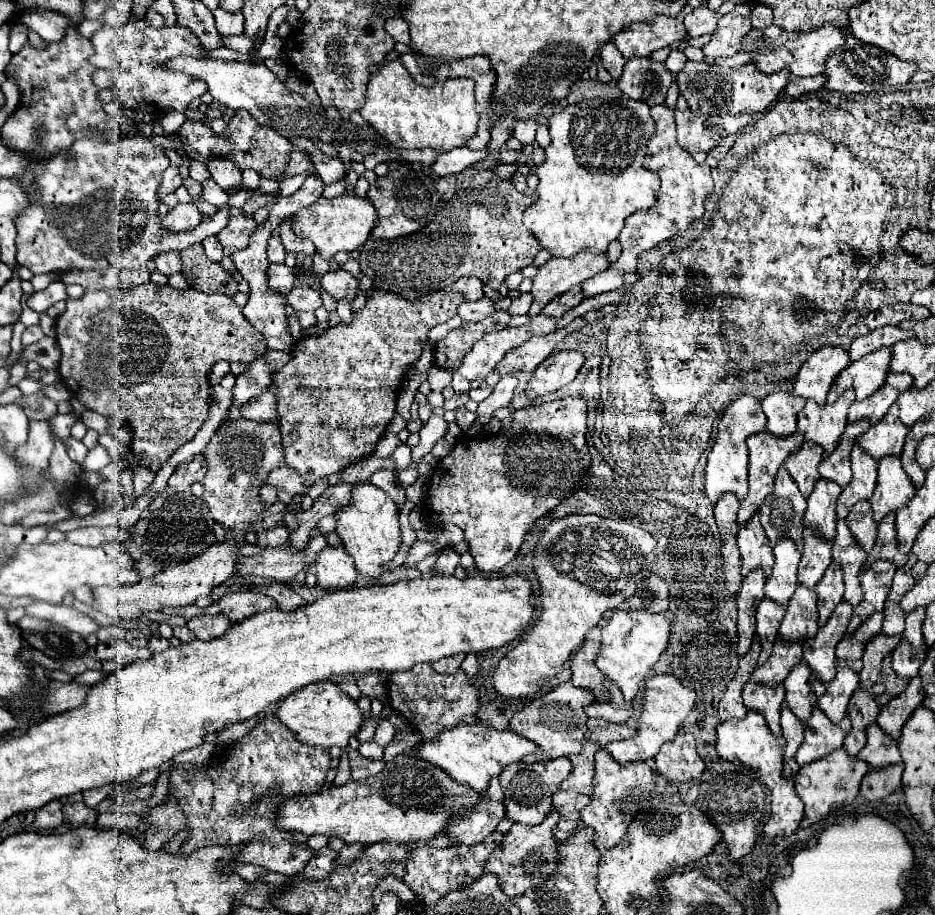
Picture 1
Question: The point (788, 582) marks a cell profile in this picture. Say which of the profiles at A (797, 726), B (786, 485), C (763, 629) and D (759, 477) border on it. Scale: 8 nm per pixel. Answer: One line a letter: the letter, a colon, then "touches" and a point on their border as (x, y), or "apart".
A: apart
B: touches (788, 538)
C: touches (774, 601)
D: apart

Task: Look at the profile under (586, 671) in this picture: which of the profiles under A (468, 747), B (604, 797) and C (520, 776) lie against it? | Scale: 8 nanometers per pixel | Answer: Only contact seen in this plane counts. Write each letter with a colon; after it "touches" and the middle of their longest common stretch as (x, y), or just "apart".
A: apart
B: apart
C: apart

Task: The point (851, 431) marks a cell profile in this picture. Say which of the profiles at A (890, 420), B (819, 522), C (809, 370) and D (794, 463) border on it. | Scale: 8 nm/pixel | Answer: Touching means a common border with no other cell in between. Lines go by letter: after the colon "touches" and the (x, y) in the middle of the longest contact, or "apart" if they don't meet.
A: touches (862, 433)
B: touches (832, 481)
C: apart
D: touches (818, 467)

